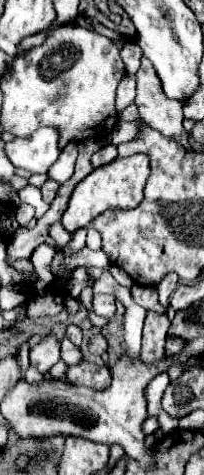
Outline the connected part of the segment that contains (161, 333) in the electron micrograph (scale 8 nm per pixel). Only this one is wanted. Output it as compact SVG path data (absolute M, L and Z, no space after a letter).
M147 313L143 325L143 347L141 347L141 359L145 363L165 359L165 339L167 339L169 325L171 323L167 315Z

